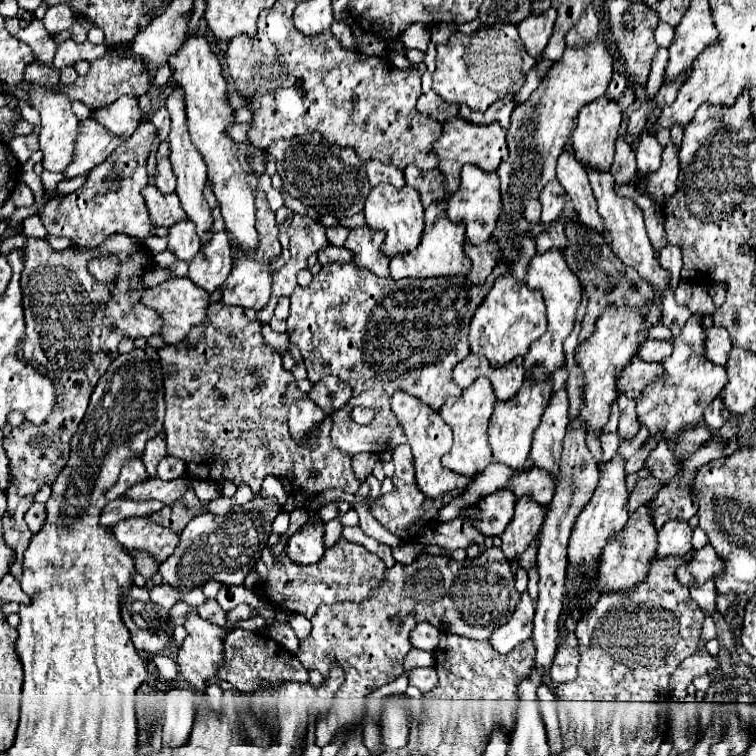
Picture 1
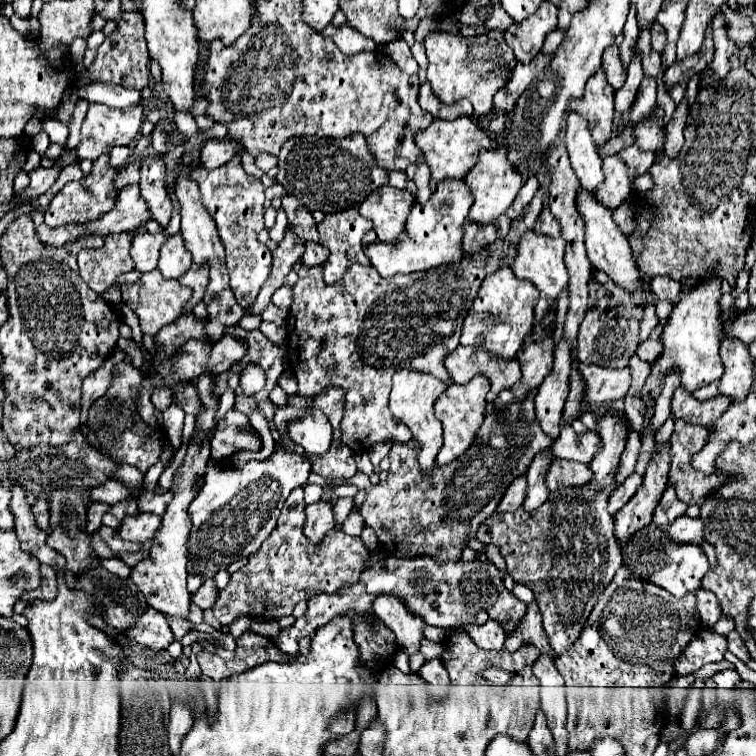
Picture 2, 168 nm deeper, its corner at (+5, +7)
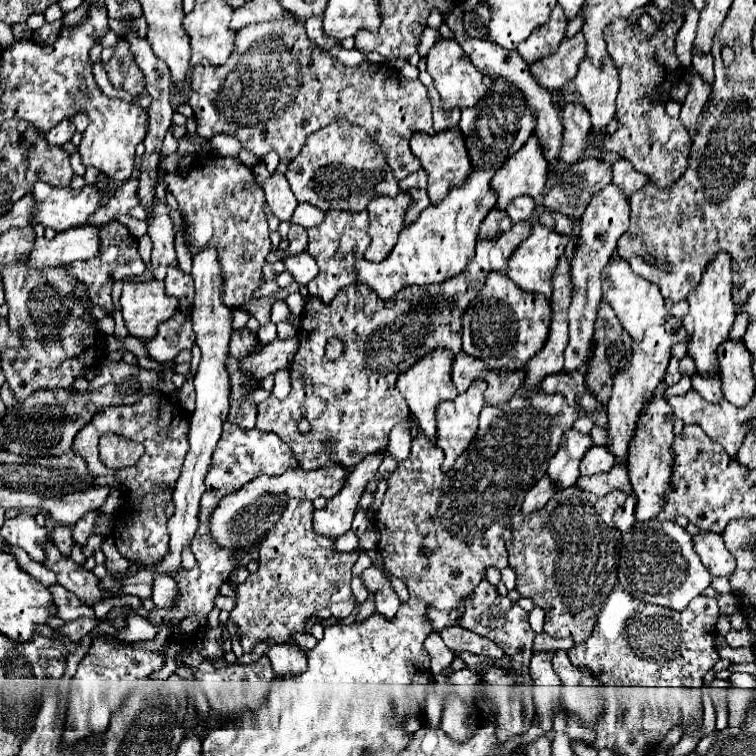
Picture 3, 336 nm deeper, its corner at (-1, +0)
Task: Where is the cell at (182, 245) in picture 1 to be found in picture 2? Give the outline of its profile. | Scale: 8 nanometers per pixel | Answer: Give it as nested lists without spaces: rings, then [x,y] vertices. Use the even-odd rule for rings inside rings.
[[[180,231],[170,235],[166,239],[166,243],[160,249],[160,261],[158,261],[158,269],[162,271],[162,275],[166,279],[178,279],[180,275],[184,275],[184,271],[188,271],[188,267],[192,265],[190,261],[190,253],[186,253],[184,241]]]

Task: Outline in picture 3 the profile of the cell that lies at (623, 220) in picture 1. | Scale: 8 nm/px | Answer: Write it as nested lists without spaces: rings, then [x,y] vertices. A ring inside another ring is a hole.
[[[566,104],[562,110],[562,150],[560,160],[566,164],[578,162],[584,150],[590,146],[590,116],[582,104]]]

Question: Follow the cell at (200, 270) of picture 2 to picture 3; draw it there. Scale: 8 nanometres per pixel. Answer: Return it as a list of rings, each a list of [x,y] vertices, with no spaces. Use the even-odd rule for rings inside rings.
[[[180,300],[180,308],[172,320],[160,324],[156,338],[144,340],[146,354],[158,362],[172,362],[180,350],[192,350],[194,346],[194,330],[190,322],[190,308],[186,300]]]

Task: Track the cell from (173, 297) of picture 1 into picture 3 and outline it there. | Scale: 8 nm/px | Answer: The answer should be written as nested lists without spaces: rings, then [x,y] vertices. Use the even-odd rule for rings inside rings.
[[[124,282],[120,310],[130,336],[140,340],[154,338],[158,324],[172,318],[176,308],[178,300],[164,294],[162,282]]]

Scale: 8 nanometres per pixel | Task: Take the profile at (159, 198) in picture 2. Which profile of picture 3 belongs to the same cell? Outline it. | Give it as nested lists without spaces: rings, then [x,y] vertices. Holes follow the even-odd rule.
[[[156,200],[154,204],[154,216],[148,220],[148,234],[154,242],[152,250],[152,272],[156,280],[164,280],[166,268],[176,264],[176,252],[174,252],[174,224],[168,216],[166,204]]]

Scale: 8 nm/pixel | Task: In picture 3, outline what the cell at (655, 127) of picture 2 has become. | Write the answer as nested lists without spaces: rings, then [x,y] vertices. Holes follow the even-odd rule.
[[[672,14],[672,20],[658,28],[652,36],[646,36],[636,22],[614,20],[608,26],[608,54],[620,70],[620,92],[616,100],[618,128],[612,136],[596,138],[592,146],[610,150],[632,162],[638,172],[644,172],[658,188],[668,188],[684,174],[690,158],[690,136],[680,120],[672,120],[666,114],[666,102],[670,90],[684,78],[684,68],[674,54],[674,38],[684,22],[684,16]]]

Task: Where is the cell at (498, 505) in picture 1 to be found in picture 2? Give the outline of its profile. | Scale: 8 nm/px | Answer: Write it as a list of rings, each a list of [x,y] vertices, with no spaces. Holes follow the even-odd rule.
[[[522,475],[522,477],[516,477],[516,479],[508,485],[506,493],[502,495],[502,501],[498,503],[496,513],[506,513],[506,511],[518,509],[518,507],[522,505],[522,501],[524,501],[524,495],[526,495],[526,477]]]

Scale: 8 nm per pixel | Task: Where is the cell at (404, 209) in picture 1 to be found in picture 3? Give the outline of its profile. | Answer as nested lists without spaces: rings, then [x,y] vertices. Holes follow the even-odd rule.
[[[400,192],[398,196],[374,196],[372,202],[368,204],[368,216],[370,216],[370,226],[368,226],[368,236],[370,236],[370,246],[364,254],[366,260],[378,262],[384,260],[392,248],[396,246],[398,234],[404,224],[404,214],[406,208],[410,206],[410,196],[406,192]]]

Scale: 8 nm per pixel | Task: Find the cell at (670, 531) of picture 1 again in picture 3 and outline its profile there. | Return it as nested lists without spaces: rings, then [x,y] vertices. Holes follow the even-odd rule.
[[[702,532],[694,536],[694,546],[702,558],[702,564],[710,568],[708,572],[712,574],[712,578],[718,578],[718,576],[728,578],[734,572],[736,560],[730,552],[726,552],[722,536],[714,532]]]

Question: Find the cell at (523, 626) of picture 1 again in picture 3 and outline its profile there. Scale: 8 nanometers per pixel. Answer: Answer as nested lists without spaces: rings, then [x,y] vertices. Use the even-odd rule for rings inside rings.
[[[460,626],[444,628],[440,632],[440,636],[452,652],[470,652],[470,654],[478,654],[478,656],[488,656],[492,660],[500,660],[504,656],[502,648],[496,646],[492,640],[478,636],[478,634],[466,630],[466,628],[460,628]]]

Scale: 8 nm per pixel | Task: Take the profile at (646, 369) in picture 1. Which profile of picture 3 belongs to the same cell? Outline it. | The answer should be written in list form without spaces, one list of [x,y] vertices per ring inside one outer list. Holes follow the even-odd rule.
[[[572,370],[572,372],[558,372],[558,374],[550,374],[542,380],[542,386],[540,386],[544,392],[548,394],[554,394],[554,392],[560,392],[568,404],[574,404],[574,402],[580,402],[580,406],[584,410],[592,410],[598,406],[596,398],[592,396],[592,392],[586,388],[584,384],[584,376],[578,372],[578,370]]]

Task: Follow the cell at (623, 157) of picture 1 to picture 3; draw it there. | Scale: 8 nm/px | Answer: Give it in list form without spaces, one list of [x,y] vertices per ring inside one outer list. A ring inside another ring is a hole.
[[[608,184],[604,190],[596,192],[596,196],[592,196],[586,212],[582,214],[582,228],[580,228],[580,240],[576,244],[574,250],[574,258],[570,262],[570,274],[572,274],[572,284],[574,284],[574,294],[572,294],[572,304],[568,310],[568,318],[570,318],[570,342],[568,348],[564,352],[564,368],[568,372],[582,368],[590,350],[590,342],[592,342],[592,332],[594,332],[594,320],[596,320],[596,312],[598,306],[602,302],[602,282],[600,282],[600,274],[604,270],[604,266],[608,264],[608,260],[612,258],[614,250],[616,250],[616,242],[618,238],[628,232],[628,212],[630,212],[630,204],[628,198],[614,186]]]

